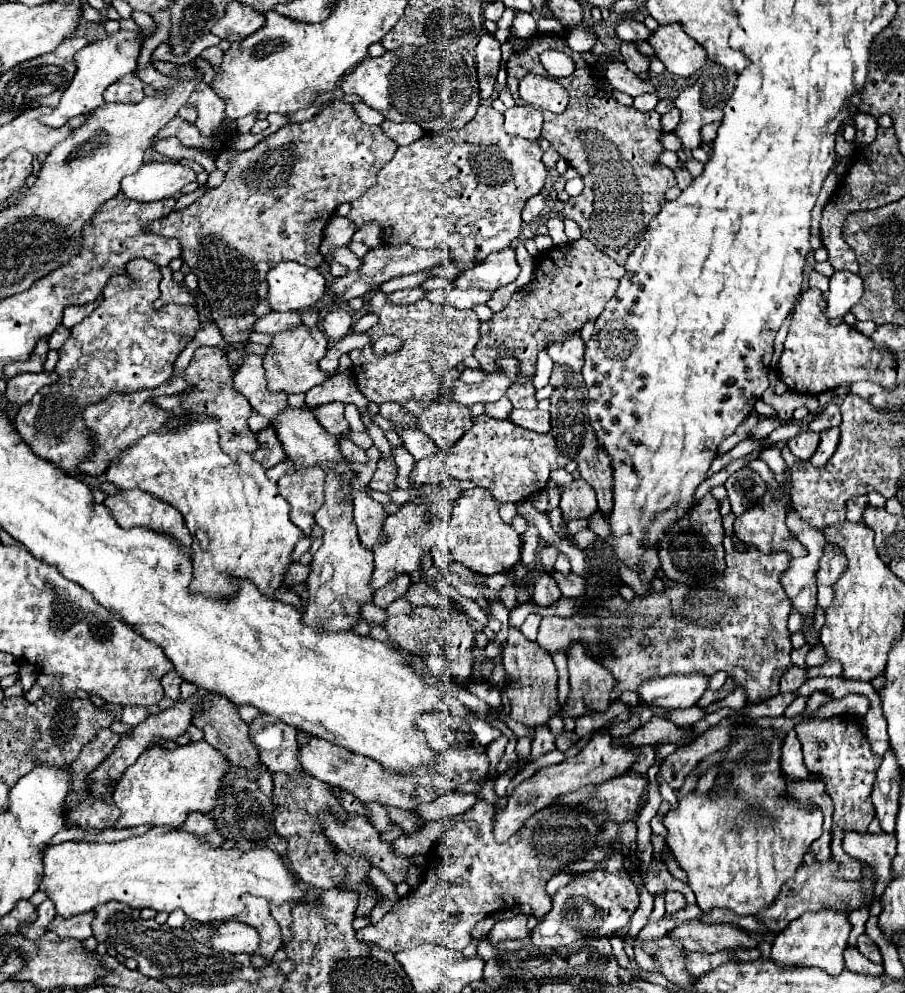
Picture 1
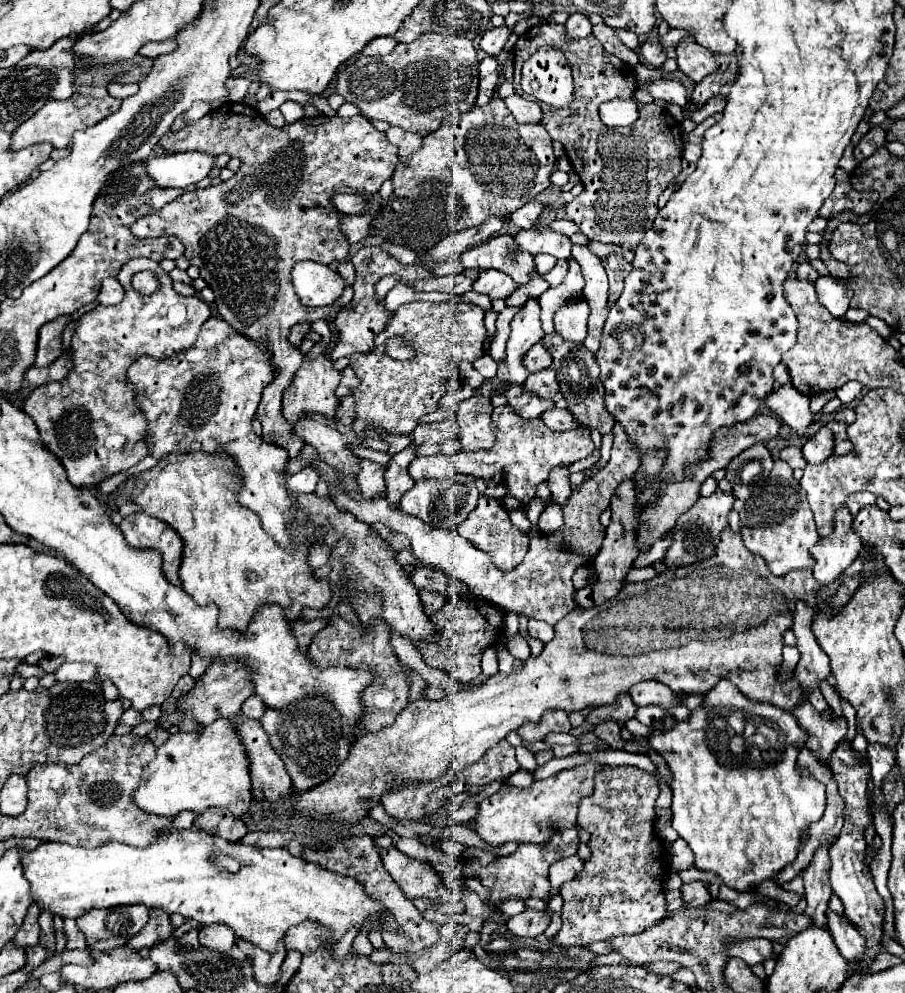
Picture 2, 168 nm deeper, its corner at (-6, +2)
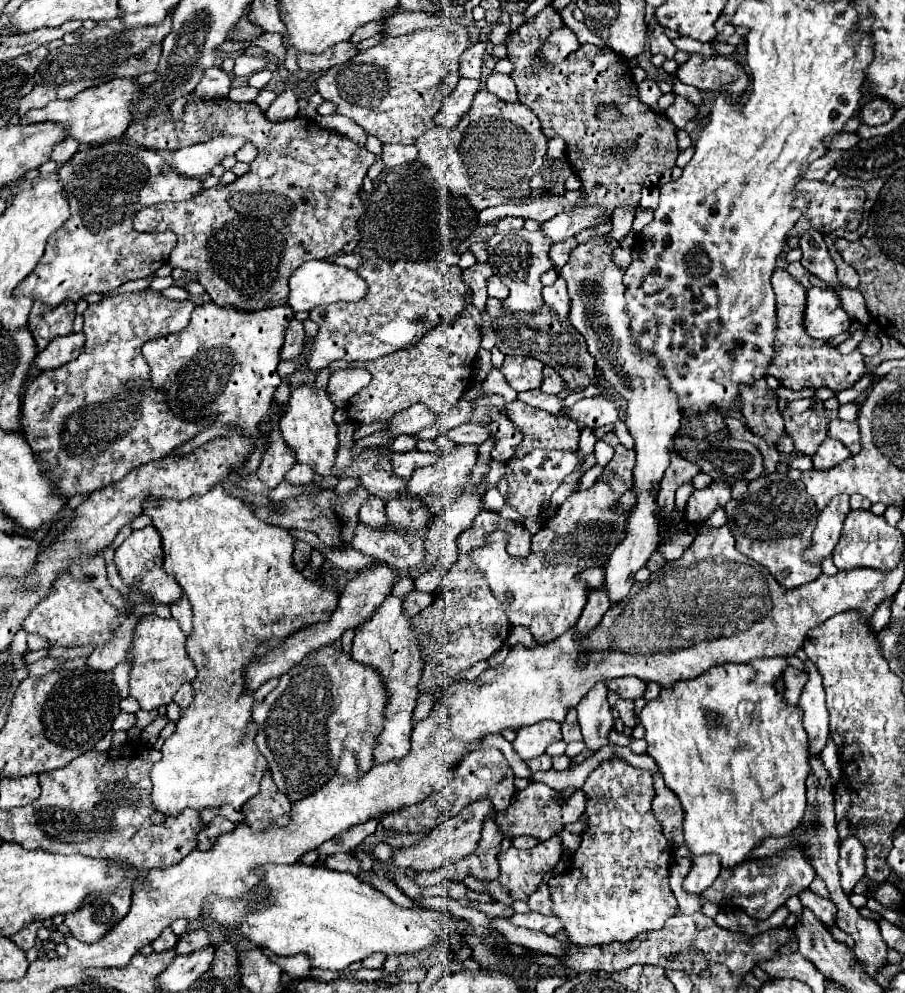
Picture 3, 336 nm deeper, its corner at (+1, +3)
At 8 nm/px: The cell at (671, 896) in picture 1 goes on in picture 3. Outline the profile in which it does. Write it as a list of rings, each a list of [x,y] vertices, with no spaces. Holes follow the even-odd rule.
[[[715,854],[695,856],[693,858],[693,868],[687,874],[687,878],[683,880],[685,892],[701,896],[713,884],[713,880],[719,876],[719,872],[721,872],[719,856],[715,856]]]

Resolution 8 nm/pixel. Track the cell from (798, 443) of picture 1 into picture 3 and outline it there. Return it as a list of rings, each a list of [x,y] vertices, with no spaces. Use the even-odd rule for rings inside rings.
[[[827,438],[823,440],[823,444],[817,448],[817,452],[811,456],[813,460],[813,468],[815,470],[827,470],[833,468],[835,464],[843,462],[845,458],[849,458],[849,450],[835,438]]]

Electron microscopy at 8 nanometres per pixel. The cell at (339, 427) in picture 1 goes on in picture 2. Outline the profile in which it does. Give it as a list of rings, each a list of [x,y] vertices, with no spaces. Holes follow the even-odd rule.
[[[414,301],[400,305],[390,319],[388,327],[375,339],[375,348],[372,353],[366,355],[350,355],[350,367],[360,377],[360,387],[354,391],[356,401],[356,413],[360,419],[366,419],[372,423],[374,429],[386,431],[386,433],[412,433],[418,425],[418,419],[430,411],[436,411],[438,399],[448,391],[448,383],[460,381],[458,363],[460,361],[476,361],[484,355],[484,339],[486,339],[486,327],[484,327],[484,311],[478,305],[472,303],[428,303],[428,301]],[[394,335],[404,337],[410,347],[414,349],[414,357],[408,361],[396,361],[386,355],[386,341]]]

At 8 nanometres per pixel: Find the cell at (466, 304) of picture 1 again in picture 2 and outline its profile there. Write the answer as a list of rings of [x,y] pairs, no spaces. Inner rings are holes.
[[[482,271],[478,281],[474,283],[474,289],[480,293],[488,293],[490,299],[506,299],[518,289],[518,285],[514,285],[514,281],[506,277],[506,273]]]

